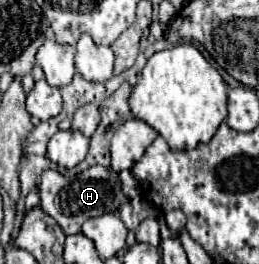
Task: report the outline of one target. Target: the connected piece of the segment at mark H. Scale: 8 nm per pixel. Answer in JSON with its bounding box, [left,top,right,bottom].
[39,165,127,235]

